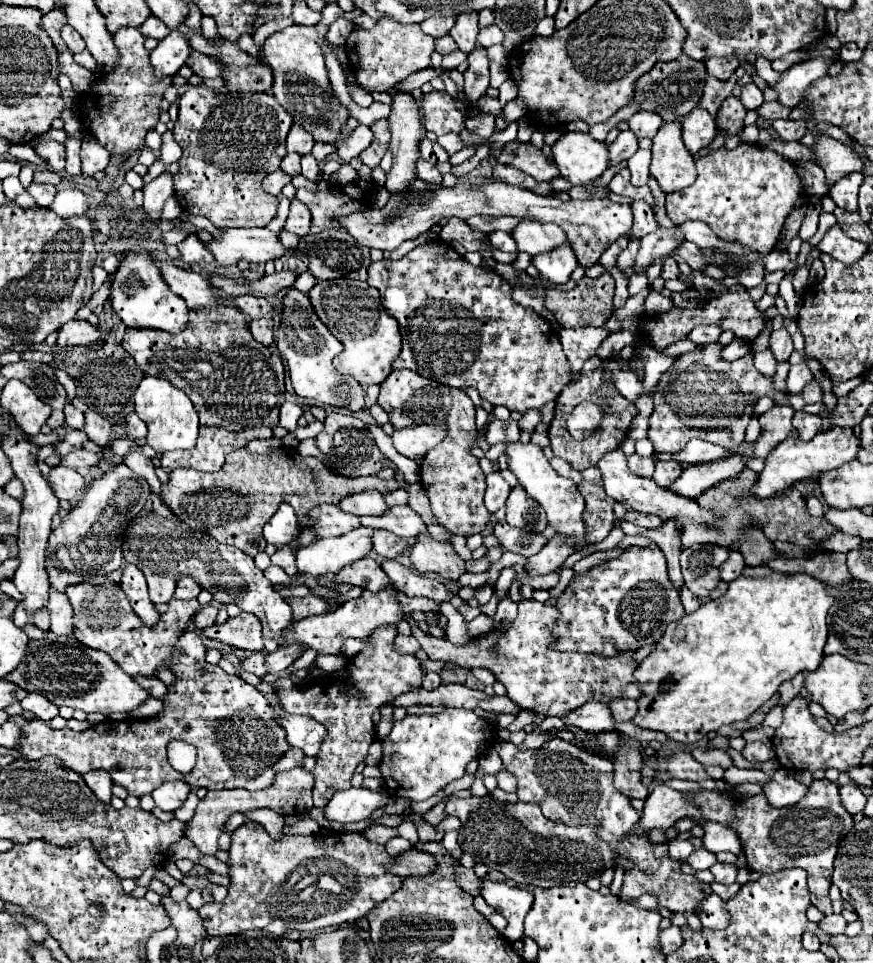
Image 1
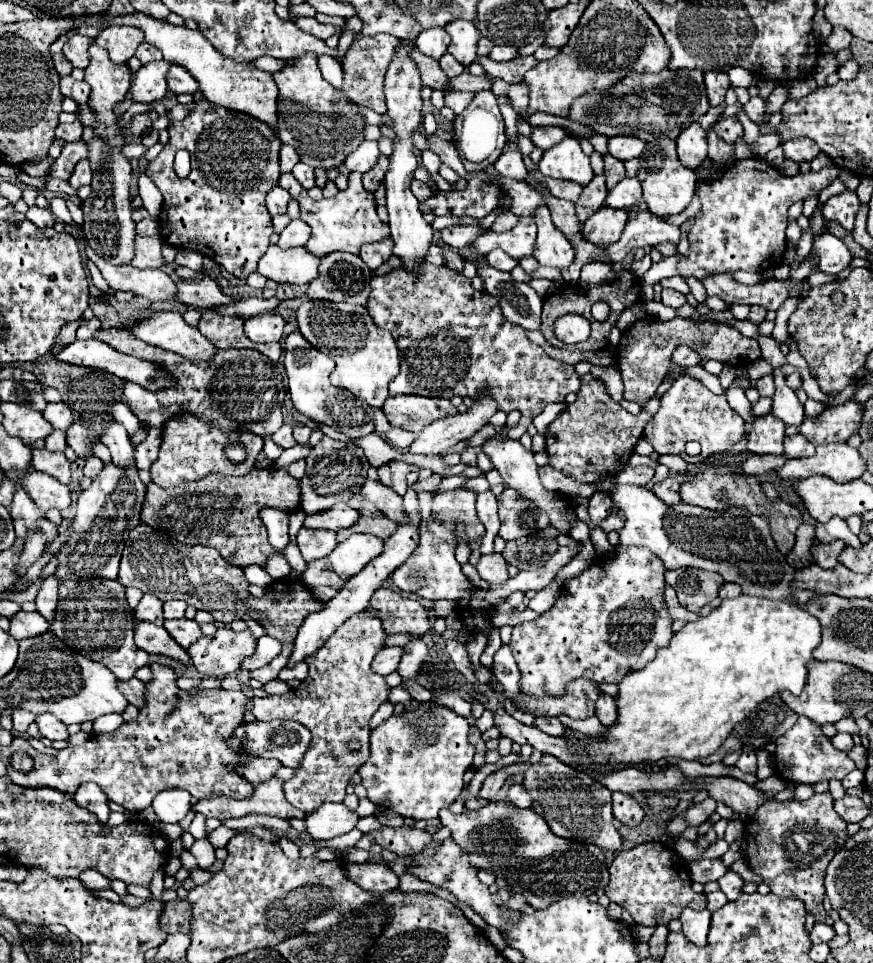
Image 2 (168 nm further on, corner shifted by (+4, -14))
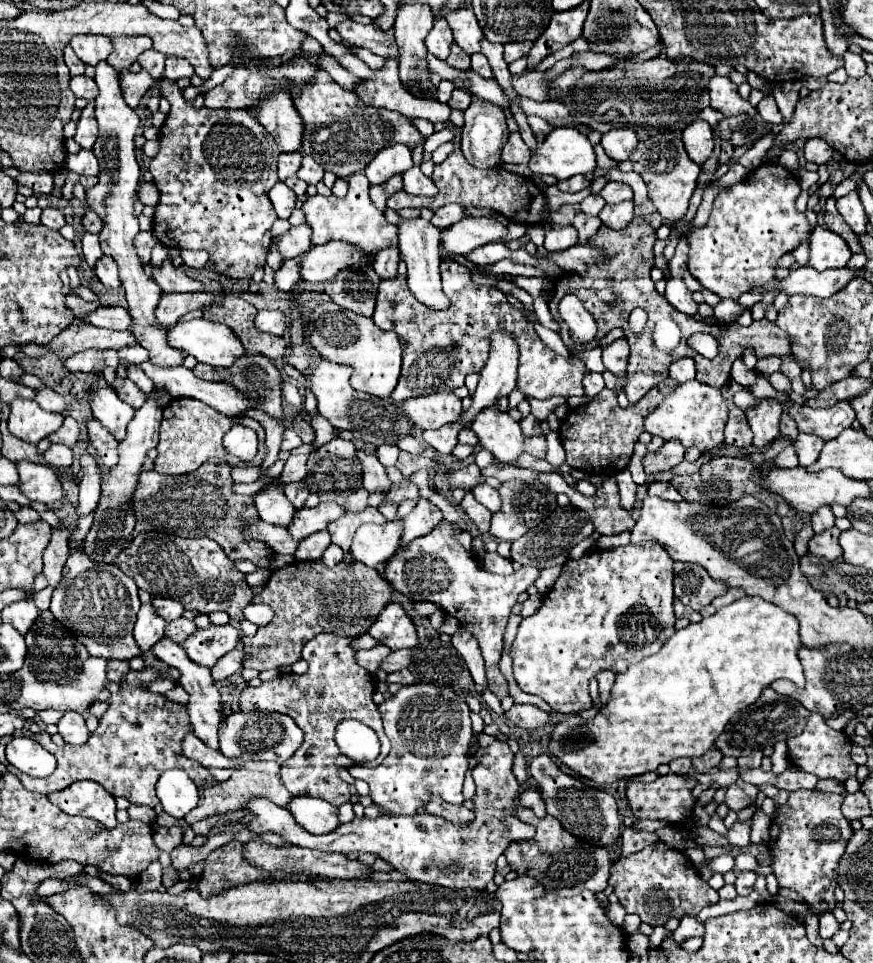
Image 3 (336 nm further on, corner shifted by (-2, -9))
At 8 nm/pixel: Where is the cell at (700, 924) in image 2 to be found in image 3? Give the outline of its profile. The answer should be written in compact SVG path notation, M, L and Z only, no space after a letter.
M682 917L680 927L672 933L674 941L680 945L688 937L702 937L704 935L704 923L700 923L696 917Z

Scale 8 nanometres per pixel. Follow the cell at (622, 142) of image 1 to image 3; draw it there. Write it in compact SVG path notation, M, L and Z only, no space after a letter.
M598 193L588 195L588 197L580 203L580 207L582 207L582 211L584 211L586 215L598 215L604 205L606 205L606 201L604 201L602 195L598 195Z

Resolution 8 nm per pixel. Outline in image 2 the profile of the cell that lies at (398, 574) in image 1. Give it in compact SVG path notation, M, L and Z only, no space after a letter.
M380 588L376 596L372 596L368 608L374 608L378 612L386 634L422 638L430 630L430 618L422 604L418 600L404 598L400 592Z

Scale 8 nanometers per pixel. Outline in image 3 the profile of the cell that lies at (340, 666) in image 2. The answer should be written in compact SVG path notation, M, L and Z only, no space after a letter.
M320 633L314 639L310 639L302 649L302 659L308 663L306 675L294 675L286 673L280 675L274 681L266 681L260 687L246 687L240 695L240 709L242 711L280 711L290 715L296 725L304 731L304 743L298 747L298 751L282 765L282 783L294 797L310 795L310 797L322 797L330 801L332 805L340 807L344 803L350 803L350 787L340 779L340 773L348 769L350 765L356 765L352 759L340 753L334 733L340 721L344 719L356 719L372 727L380 739L380 755L372 765L380 765L384 757L390 751L390 741L384 733L382 719L378 715L378 707L372 701L372 695L376 691L376 681L370 671L366 671L358 661L354 659L354 653L358 649L352 647L352 641L356 637L346 635L334 635L334 633Z

